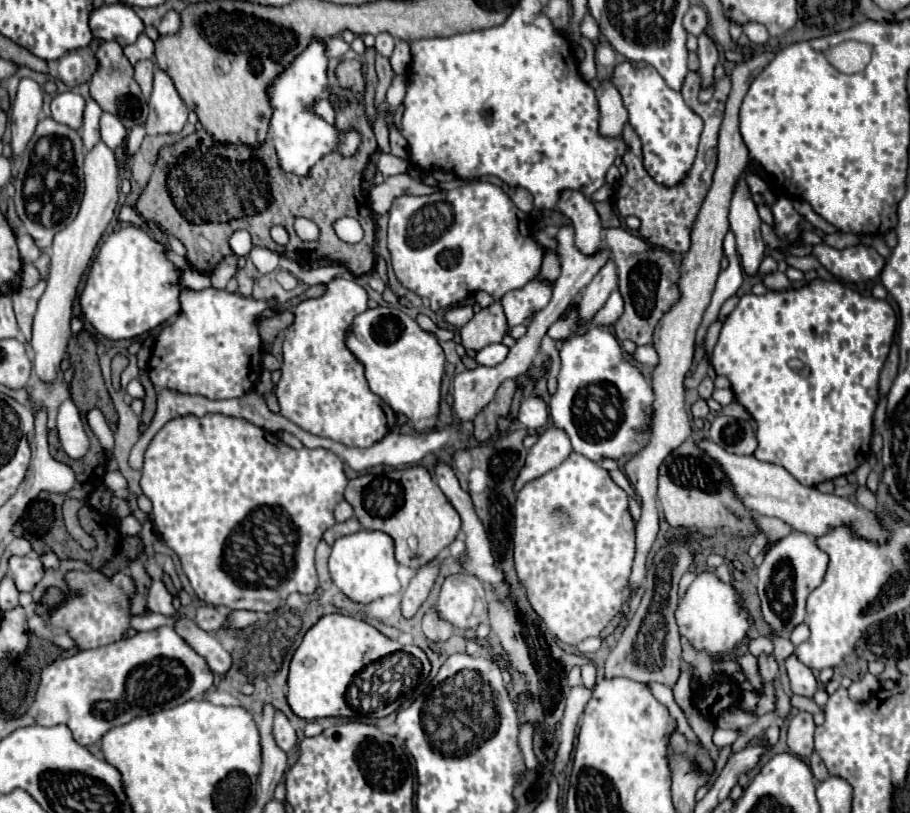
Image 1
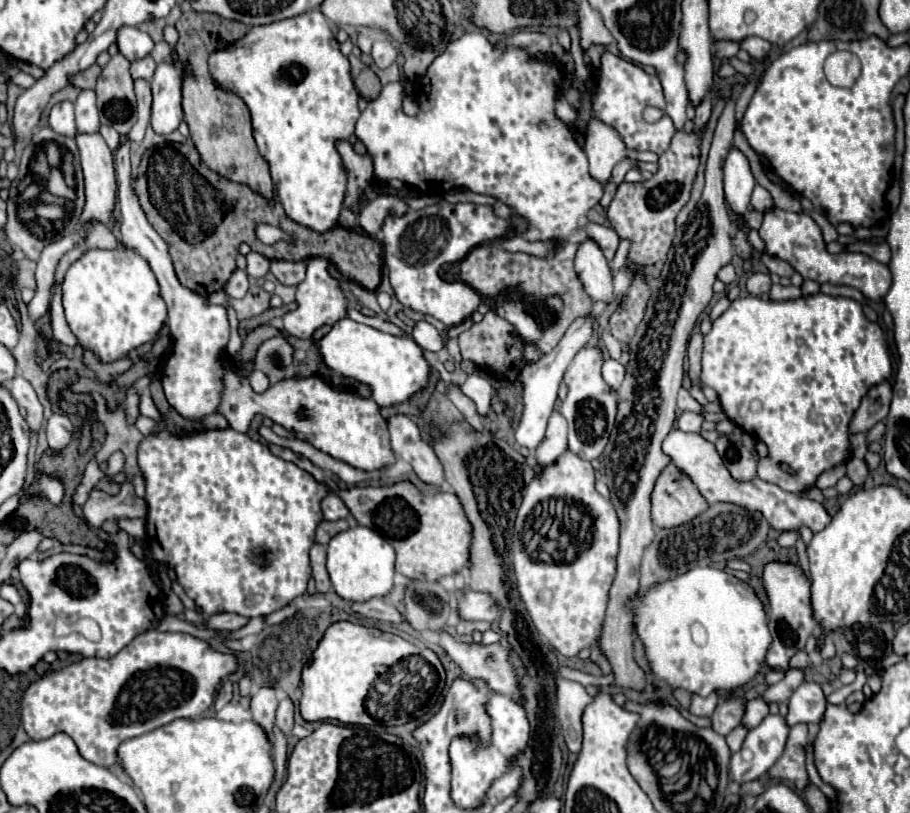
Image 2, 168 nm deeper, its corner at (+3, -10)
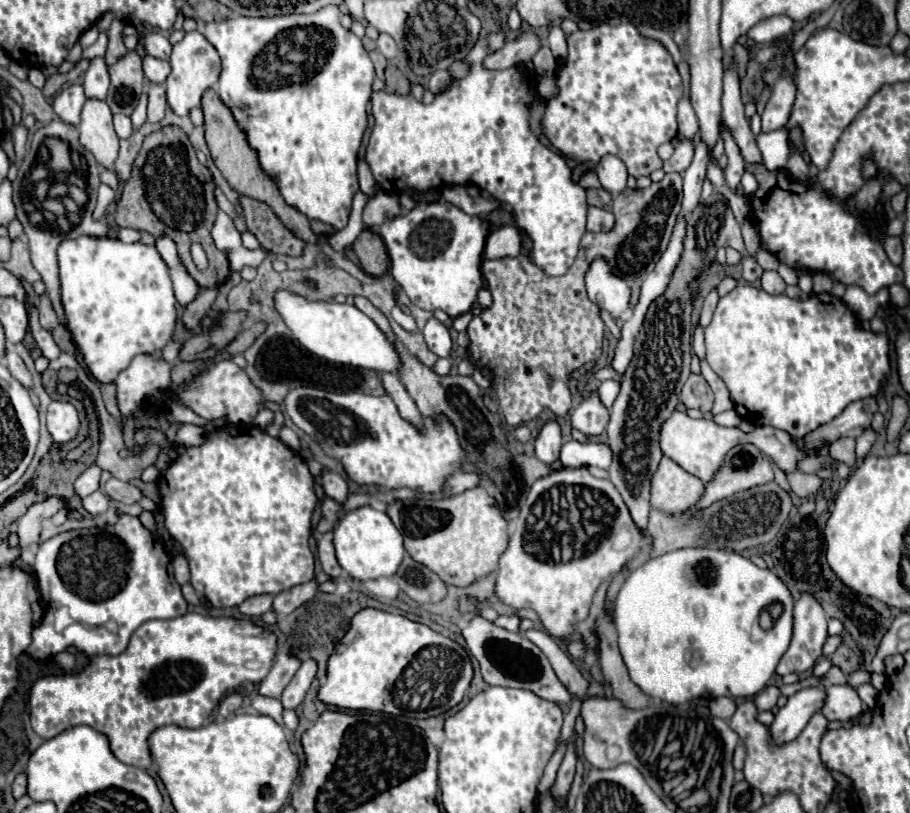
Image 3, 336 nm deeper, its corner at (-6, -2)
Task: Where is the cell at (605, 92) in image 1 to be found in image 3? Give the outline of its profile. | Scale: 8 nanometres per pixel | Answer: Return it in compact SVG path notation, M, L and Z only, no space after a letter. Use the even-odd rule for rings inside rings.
M606 155L596 165L596 175L600 179L600 185L612 195L618 195L626 189L626 179L628 179L626 165L614 155Z

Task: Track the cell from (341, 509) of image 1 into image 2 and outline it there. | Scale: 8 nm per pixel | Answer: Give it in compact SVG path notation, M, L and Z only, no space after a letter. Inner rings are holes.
M327 495L321 503L321 509L323 509L323 515L327 521L339 521L349 515L349 509L337 495Z

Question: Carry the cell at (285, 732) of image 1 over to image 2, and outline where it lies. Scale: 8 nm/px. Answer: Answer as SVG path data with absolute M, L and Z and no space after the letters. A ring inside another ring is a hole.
M283 697L277 707L277 723L275 723L285 737L291 737L293 731L293 703L289 697Z

